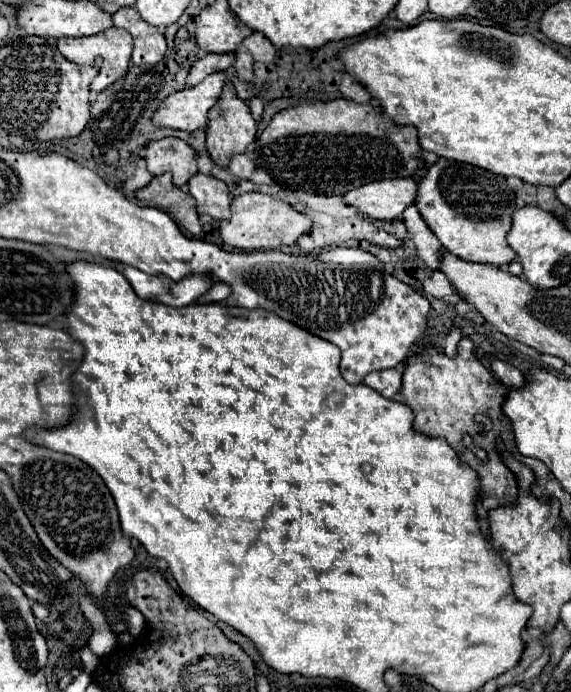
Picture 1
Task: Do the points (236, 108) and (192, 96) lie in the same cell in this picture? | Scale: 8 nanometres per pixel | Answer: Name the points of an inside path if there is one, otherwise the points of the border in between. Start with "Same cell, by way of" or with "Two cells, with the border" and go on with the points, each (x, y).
Two cells, with the border (205, 129), (208, 123), (208, 112), (216, 105), (226, 84), (232, 83), (237, 90), (237, 95), (241, 99), (248, 100)

